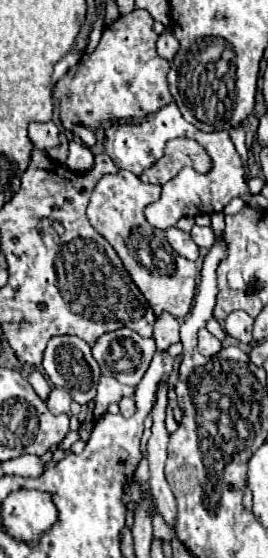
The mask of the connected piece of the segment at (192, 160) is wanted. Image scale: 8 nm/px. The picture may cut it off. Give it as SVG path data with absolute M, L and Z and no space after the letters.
M189 138L169 140L165 146L165 156L157 160L149 170L141 174L141 180L149 184L163 185L173 178L183 166L205 174L211 170L211 158L201 144Z

